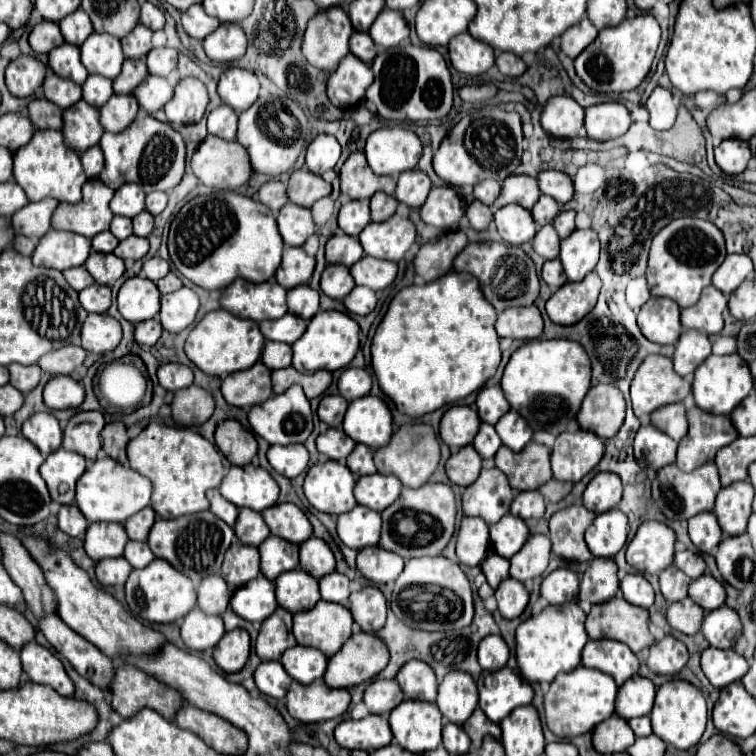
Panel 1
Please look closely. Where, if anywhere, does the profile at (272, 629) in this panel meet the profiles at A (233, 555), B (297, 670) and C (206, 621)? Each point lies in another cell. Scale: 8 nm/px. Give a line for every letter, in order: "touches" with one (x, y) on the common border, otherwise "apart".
A: apart
B: touches (288, 648)
C: apart

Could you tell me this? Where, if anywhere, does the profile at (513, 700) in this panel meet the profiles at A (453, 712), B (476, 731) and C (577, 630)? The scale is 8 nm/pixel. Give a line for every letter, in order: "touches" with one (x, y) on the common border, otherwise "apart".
A: touches (477, 692)
B: touches (486, 715)
C: touches (524, 677)

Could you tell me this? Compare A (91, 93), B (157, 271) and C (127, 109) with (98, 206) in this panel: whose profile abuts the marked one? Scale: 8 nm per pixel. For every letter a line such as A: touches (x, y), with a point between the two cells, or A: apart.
A: apart
B: apart
C: apart

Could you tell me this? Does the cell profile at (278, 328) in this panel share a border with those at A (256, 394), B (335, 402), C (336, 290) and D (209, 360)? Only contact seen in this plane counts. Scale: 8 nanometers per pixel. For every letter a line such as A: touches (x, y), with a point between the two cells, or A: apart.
A: apart
B: apart
C: apart
D: touches (261, 332)

